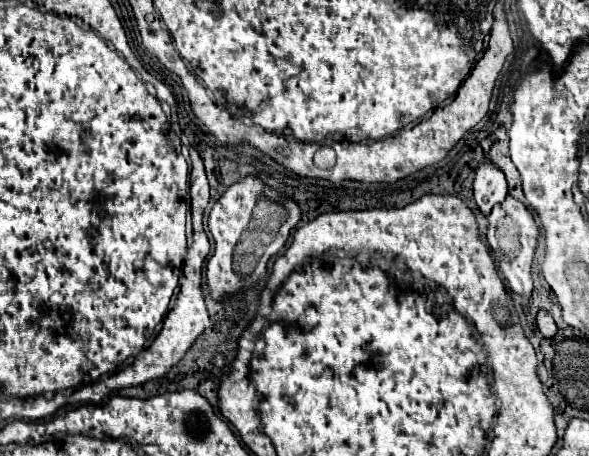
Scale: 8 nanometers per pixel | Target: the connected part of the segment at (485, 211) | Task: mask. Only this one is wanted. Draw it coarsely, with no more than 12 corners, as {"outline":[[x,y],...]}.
{"outline":[[492,163],[480,165],[474,201],[488,217],[506,199],[504,173]]}

